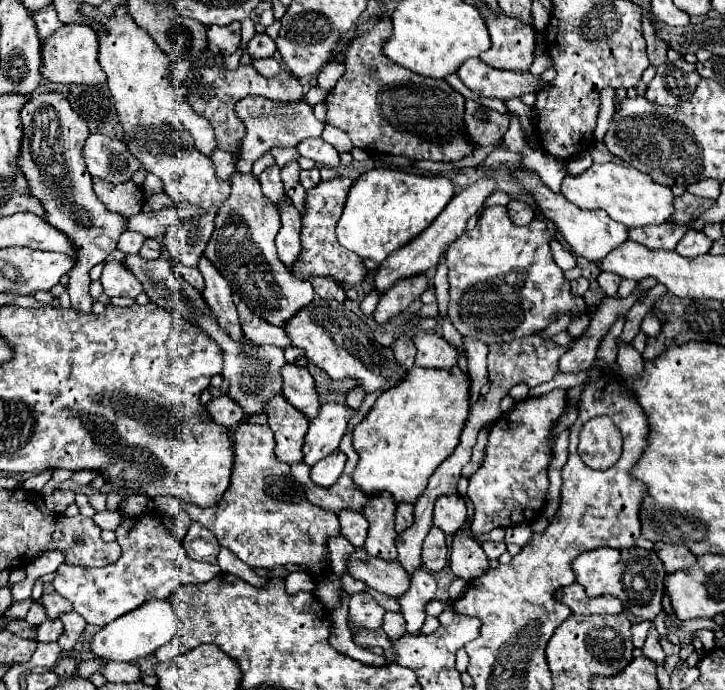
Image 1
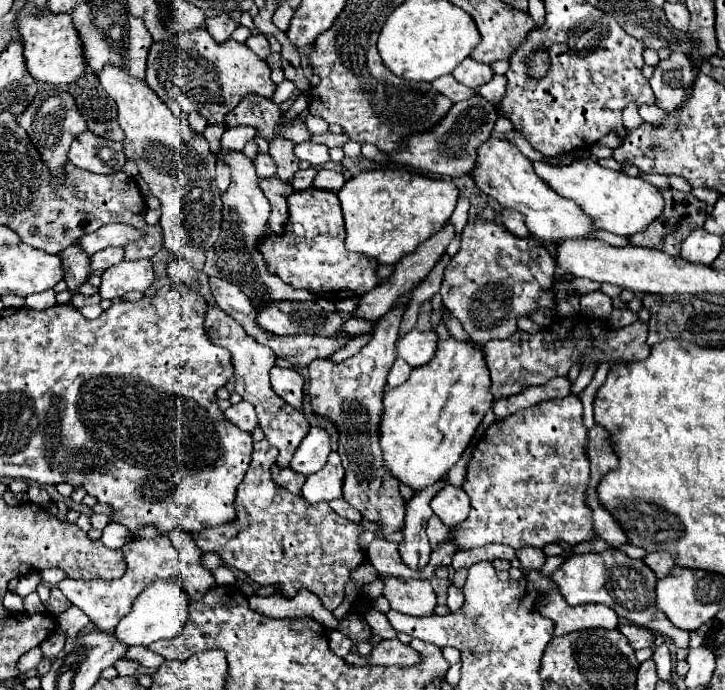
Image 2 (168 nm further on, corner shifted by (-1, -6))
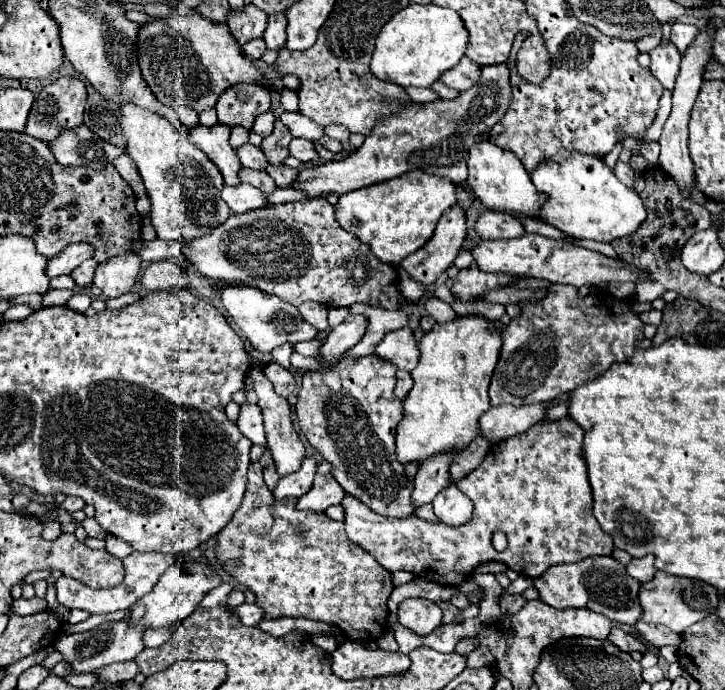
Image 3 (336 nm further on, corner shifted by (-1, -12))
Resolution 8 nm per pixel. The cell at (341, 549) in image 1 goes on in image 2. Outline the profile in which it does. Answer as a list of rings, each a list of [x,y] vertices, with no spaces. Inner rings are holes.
[[[334,630],[334,632],[330,634],[330,650],[332,650],[336,656],[344,658],[344,654],[352,650],[352,640],[350,640],[346,634]]]

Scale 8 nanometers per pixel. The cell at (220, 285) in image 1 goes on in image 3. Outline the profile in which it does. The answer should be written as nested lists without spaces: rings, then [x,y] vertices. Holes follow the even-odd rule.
[[[252,362],[250,364],[250,370],[248,370],[248,378],[252,380],[252,390],[256,392],[258,396],[258,406],[262,410],[262,416],[264,416],[264,426],[266,426],[266,444],[268,444],[268,450],[272,452],[272,458],[274,458],[274,464],[276,464],[276,470],[280,476],[286,476],[294,470],[298,470],[302,458],[304,458],[304,444],[294,428],[294,422],[292,422],[292,410],[286,402],[286,398],[280,398],[272,384],[266,380],[264,376],[264,366],[262,364],[256,364]]]

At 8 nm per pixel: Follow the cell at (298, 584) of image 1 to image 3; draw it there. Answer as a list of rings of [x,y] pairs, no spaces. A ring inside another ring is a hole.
[[[242,604],[242,606],[232,608],[232,610],[242,620],[242,624],[246,624],[246,626],[256,626],[264,618],[262,608],[258,608],[256,604]]]

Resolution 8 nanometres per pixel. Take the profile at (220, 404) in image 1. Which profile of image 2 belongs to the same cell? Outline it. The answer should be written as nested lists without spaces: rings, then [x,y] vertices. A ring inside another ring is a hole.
[[[246,400],[230,406],[224,414],[226,414],[226,418],[228,418],[232,424],[240,426],[240,428],[246,430],[246,432],[252,432],[252,430],[258,426],[256,410],[254,410],[254,406],[252,406],[250,402],[246,402]]]

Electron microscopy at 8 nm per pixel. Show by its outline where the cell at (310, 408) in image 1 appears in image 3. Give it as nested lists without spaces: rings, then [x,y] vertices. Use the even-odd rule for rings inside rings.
[[[270,362],[270,364],[264,368],[264,374],[266,374],[266,378],[272,382],[274,392],[278,392],[278,396],[288,398],[288,396],[294,392],[294,388],[296,388],[296,378],[294,378],[294,374],[288,372],[286,368],[278,366],[276,362]]]

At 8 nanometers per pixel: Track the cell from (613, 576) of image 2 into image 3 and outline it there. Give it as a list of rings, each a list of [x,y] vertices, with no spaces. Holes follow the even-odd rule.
[[[590,556],[576,564],[556,564],[538,576],[534,586],[540,592],[540,600],[556,610],[588,608],[604,614],[612,622],[630,626],[642,618],[642,606],[638,604],[638,592],[642,584],[632,576],[626,576],[626,568],[612,556]]]

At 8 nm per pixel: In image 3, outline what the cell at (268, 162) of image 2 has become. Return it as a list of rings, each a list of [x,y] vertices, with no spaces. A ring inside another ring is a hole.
[[[250,142],[244,144],[242,148],[238,148],[236,154],[238,154],[242,166],[246,166],[246,168],[252,168],[252,170],[266,170],[266,166],[268,166],[268,160],[266,160],[264,152],[262,152],[260,148],[252,146]]]

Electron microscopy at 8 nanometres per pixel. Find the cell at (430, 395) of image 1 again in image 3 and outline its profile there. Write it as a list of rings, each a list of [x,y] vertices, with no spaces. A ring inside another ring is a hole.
[[[464,316],[456,318],[446,324],[436,324],[422,340],[420,340],[420,362],[412,370],[414,386],[408,392],[406,400],[402,400],[404,416],[396,428],[396,458],[400,464],[408,466],[410,462],[422,464],[432,456],[438,454],[456,454],[480,434],[478,420],[490,408],[488,400],[488,386],[492,372],[498,362],[500,354],[500,330],[490,332],[488,322],[478,316]]]

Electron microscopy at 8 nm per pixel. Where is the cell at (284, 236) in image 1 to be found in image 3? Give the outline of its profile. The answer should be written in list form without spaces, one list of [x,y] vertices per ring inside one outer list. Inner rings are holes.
[[[242,168],[242,170],[240,170],[240,180],[242,180],[244,184],[250,184],[250,186],[262,190],[264,194],[272,194],[274,190],[278,190],[278,186],[274,184],[274,180],[272,180],[266,172],[262,172],[262,170]]]

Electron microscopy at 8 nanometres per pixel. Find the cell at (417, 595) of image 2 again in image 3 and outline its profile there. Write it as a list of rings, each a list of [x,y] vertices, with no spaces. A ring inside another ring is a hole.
[[[406,598],[398,606],[398,618],[402,626],[410,628],[418,636],[426,636],[442,624],[442,610],[436,602],[426,598]]]

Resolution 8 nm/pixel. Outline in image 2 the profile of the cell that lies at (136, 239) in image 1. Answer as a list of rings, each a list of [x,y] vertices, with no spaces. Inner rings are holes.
[[[106,248],[90,256],[90,272],[106,270],[108,266],[114,266],[122,262],[122,248]]]

